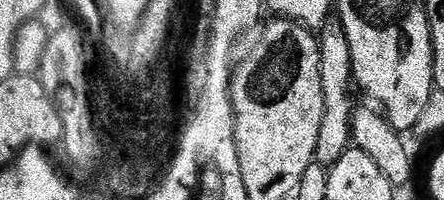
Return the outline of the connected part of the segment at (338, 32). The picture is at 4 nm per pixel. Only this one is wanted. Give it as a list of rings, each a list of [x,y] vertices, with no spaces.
[[[330,20],[321,27],[318,38],[320,48],[320,86],[324,88],[324,121],[320,124],[320,137],[316,140],[315,163],[327,168],[334,166],[344,152],[351,149],[350,125],[354,119],[356,102],[350,99],[350,86],[355,85],[352,68],[352,48],[348,48],[348,36],[341,21]]]

